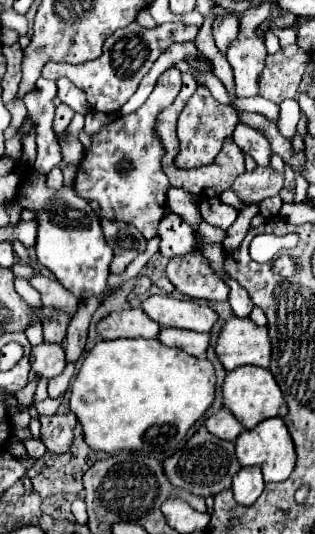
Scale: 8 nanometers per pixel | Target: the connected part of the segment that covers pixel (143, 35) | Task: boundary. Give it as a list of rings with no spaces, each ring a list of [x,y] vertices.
[[[180,21],[176,23],[164,23],[154,29],[144,29],[138,23],[132,23],[124,29],[118,29],[112,33],[106,43],[104,43],[104,53],[88,63],[82,65],[70,65],[70,63],[56,63],[48,61],[42,69],[44,79],[58,81],[60,77],[68,77],[78,89],[86,93],[88,105],[92,111],[102,111],[102,113],[112,113],[118,111],[138,89],[138,83],[142,77],[150,71],[152,63],[160,57],[162,51],[174,41],[190,41],[196,39],[198,35],[198,25],[184,25]]]

